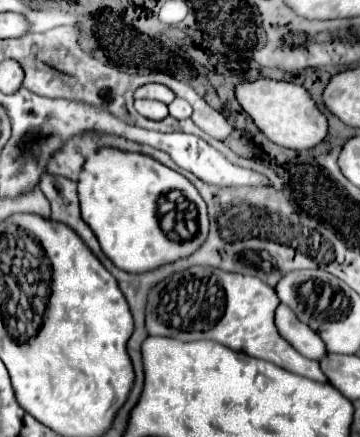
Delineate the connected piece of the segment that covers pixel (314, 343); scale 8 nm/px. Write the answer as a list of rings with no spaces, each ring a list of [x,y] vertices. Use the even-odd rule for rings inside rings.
[[[280,304],[276,310],[276,326],[280,334],[306,358],[310,360],[322,360],[326,356],[326,344],[322,344],[322,338],[318,332],[314,332],[310,326],[302,324],[286,304]]]

